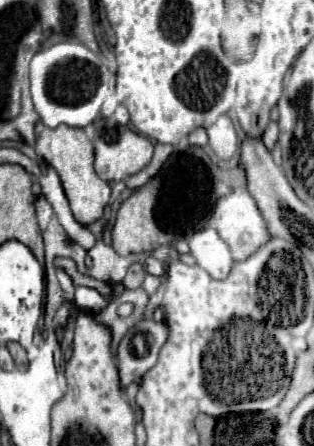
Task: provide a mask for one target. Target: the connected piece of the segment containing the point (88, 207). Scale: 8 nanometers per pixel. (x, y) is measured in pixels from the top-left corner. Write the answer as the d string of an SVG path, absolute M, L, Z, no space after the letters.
M39 123L35 131L37 131L35 153L39 157L43 157L59 173L75 219L81 225L87 225L87 223L93 223L99 217L103 217L103 209L111 197L111 187L93 169L93 161L95 161L93 143L85 135L85 131L83 129L71 129L65 125L61 125L57 129L49 129L43 123Z

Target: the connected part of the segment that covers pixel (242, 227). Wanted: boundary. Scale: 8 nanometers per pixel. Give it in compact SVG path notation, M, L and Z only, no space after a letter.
M235 189L229 197L223 197L217 201L217 207L213 211L213 227L219 231L221 239L229 245L235 261L247 259L249 255L253 255L261 245L265 245L271 239L267 225L263 221L263 215L261 215L255 199L247 191Z

